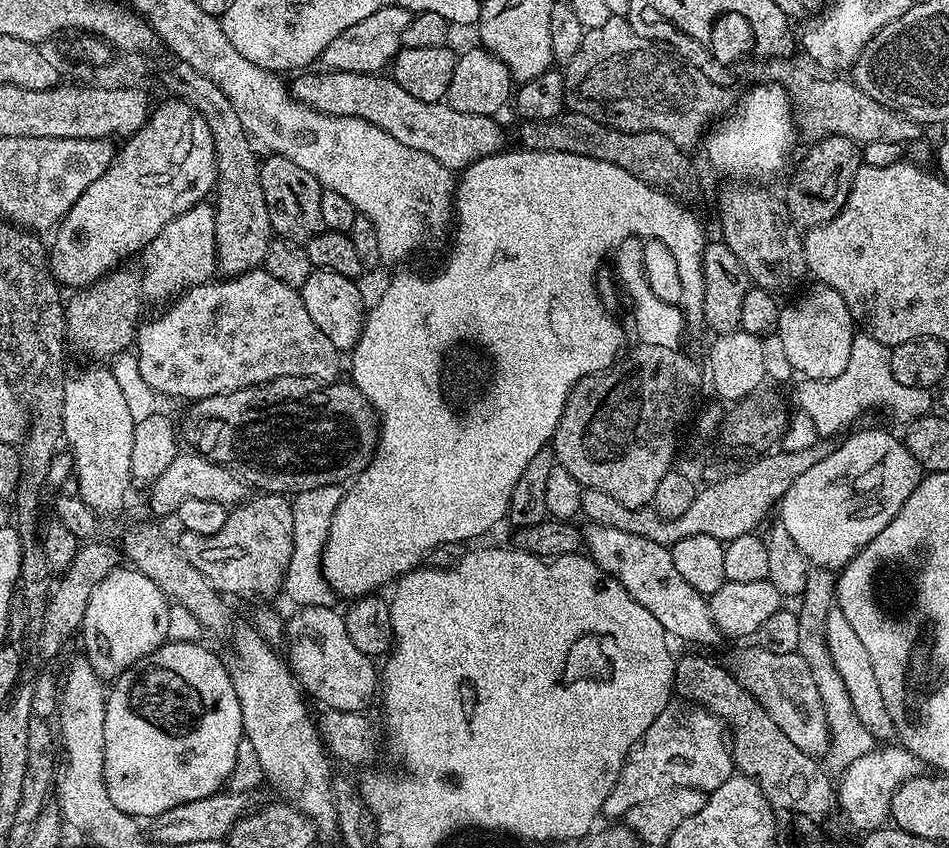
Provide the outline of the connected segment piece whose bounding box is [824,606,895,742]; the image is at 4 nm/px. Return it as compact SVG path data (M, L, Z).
M838 607L830 609L826 626L827 649L830 652L831 661L834 662L835 669L838 670L842 678L843 685L846 686L846 692L850 695L851 705L854 706L854 712L858 715L858 720L862 726L871 732L875 741L886 742L888 738L895 737L895 724L890 718L890 712L885 706L882 697L882 690L878 685L878 678L874 674L874 666L871 665L869 656L867 656L866 646L859 641L858 634L851 629L850 622L846 619L846 614Z

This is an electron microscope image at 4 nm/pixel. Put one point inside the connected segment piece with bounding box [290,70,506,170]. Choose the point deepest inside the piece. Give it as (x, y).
(457, 140)

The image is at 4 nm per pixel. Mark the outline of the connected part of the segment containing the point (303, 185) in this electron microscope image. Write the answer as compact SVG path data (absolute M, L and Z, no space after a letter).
M271 154L259 161L262 195L266 198L266 210L270 210L272 231L279 239L307 242L319 232L325 231L322 222L322 189L318 178L302 170L290 158Z

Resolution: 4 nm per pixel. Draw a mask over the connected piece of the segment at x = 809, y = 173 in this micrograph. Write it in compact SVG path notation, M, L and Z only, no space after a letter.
M826 136L822 140L815 141L809 148L812 149L800 160L800 169L792 176L792 185L782 192L782 199L788 208L789 216L801 230L829 224L844 209L854 178L862 167L861 145L845 136Z

